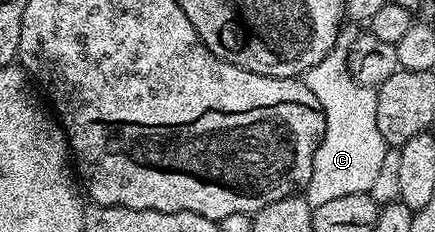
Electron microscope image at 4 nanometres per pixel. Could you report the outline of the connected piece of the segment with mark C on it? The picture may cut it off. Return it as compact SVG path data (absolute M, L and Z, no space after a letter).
M341 26L330 53L302 76L302 82L318 97L320 108L324 110L324 136L314 153L312 176L306 188L306 198L312 208L338 197L371 192L384 171L384 158L390 154L382 133L378 133L376 91L354 81L348 71L348 50L354 45L357 34L355 26Z

